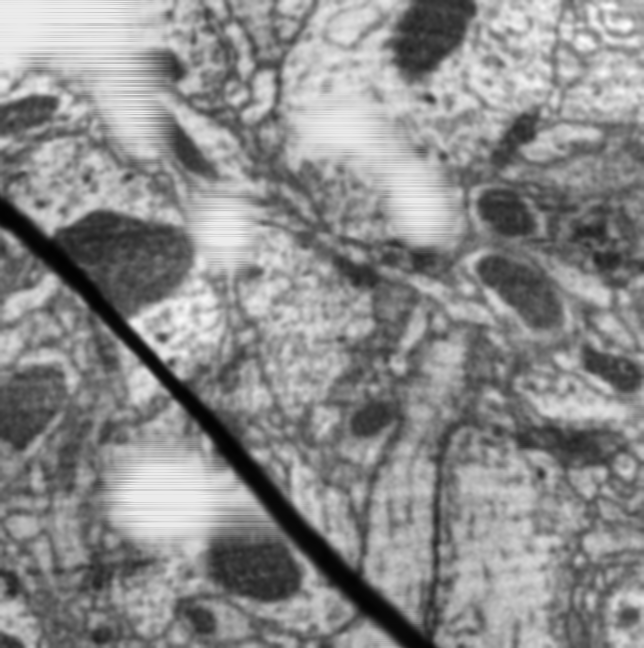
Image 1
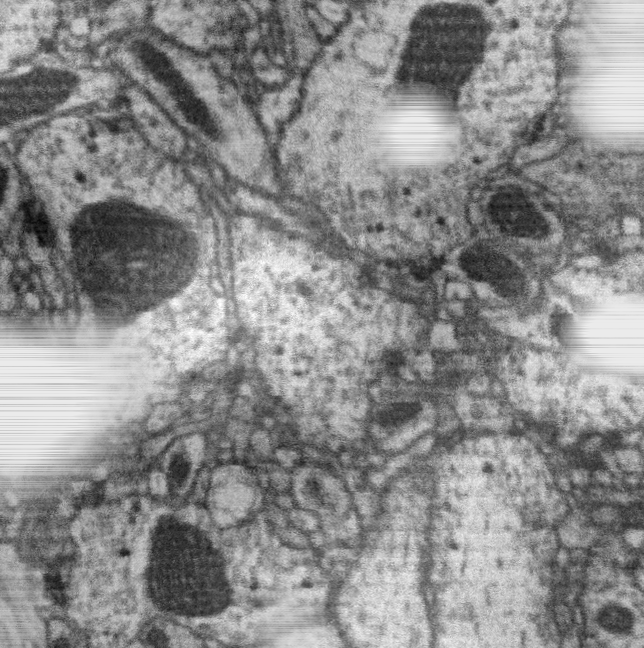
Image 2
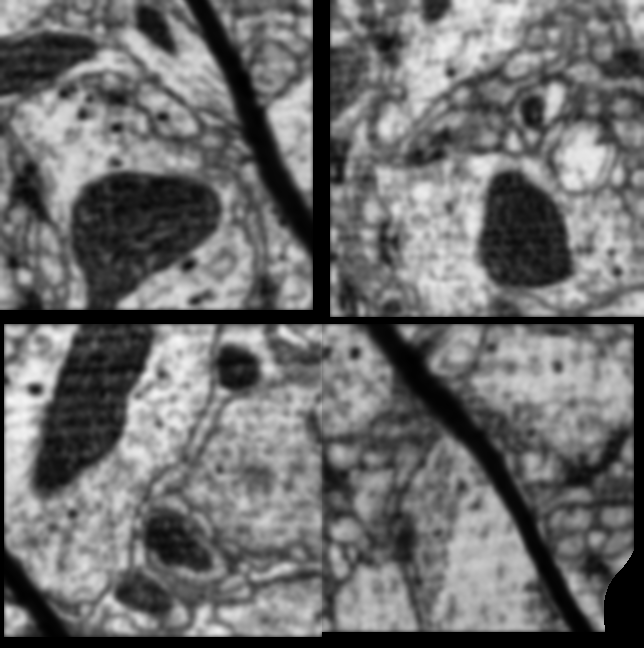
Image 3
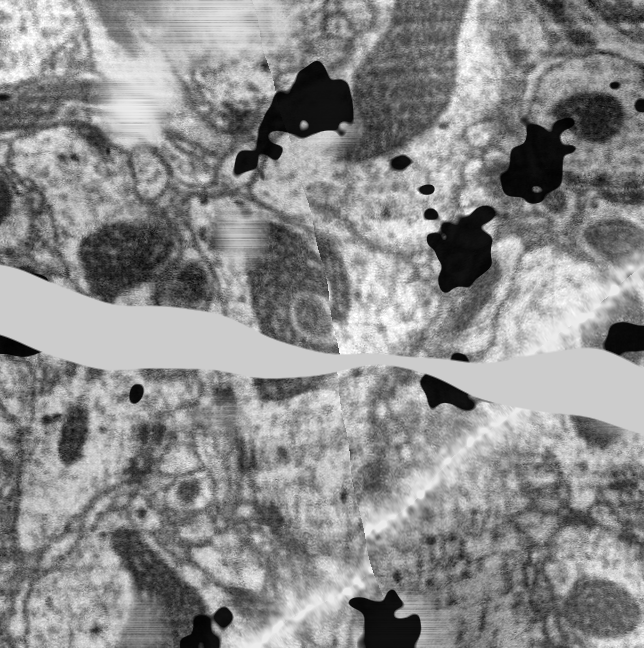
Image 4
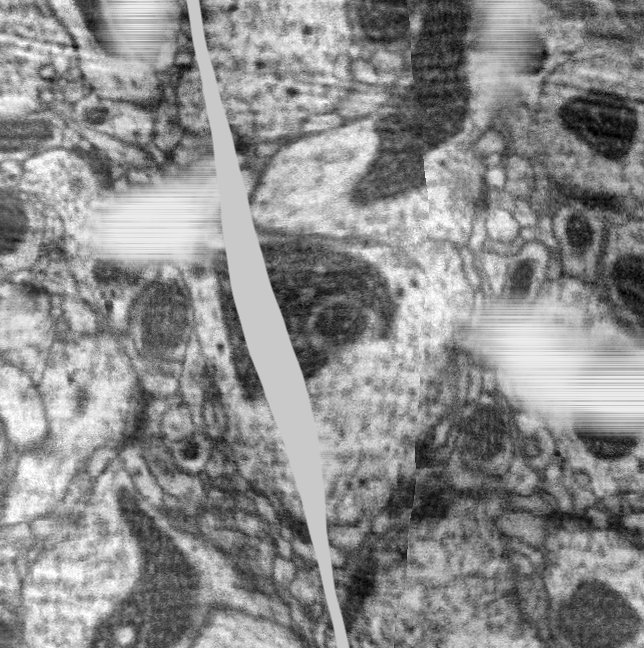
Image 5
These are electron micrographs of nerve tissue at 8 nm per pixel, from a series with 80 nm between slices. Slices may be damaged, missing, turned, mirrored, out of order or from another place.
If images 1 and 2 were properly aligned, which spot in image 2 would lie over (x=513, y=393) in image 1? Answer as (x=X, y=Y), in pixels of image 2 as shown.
(x=504, y=379)

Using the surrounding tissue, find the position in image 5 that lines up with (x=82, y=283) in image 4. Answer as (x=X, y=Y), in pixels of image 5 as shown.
(x=86, y=301)

